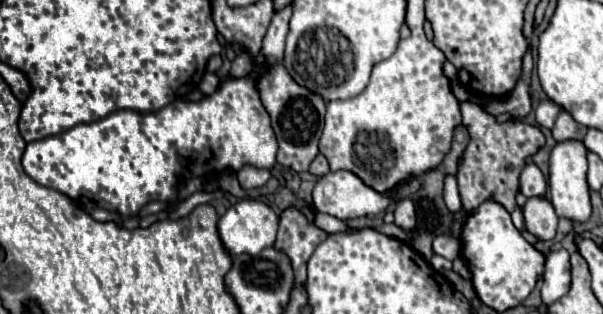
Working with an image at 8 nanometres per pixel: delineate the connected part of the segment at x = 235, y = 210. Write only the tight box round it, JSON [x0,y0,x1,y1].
[217,200,279,256]

